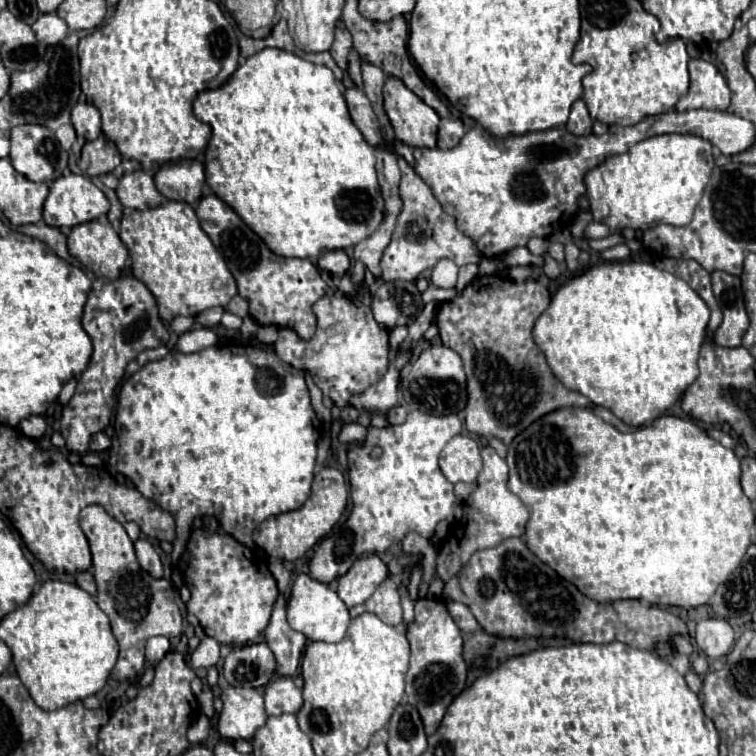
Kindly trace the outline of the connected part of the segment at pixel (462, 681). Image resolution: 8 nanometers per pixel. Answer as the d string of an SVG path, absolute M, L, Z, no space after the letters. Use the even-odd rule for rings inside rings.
M420 598L414 606L416 620L406 630L412 646L410 670L406 674L408 702L418 708L426 734L434 734L450 702L466 688L466 664L462 660L462 634L446 610L444 600Z

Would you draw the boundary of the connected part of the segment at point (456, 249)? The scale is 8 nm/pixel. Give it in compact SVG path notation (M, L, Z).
M398 158L400 170L402 170L402 180L400 180L400 198L404 202L404 208L398 216L398 230L392 236L392 242L386 246L380 268L382 268L382 280L408 280L415 281L424 270L432 268L438 260L448 258L454 260L458 266L464 264L478 264L480 262L480 252L474 246L474 242L464 236L458 228L456 222L450 214L442 210L442 222L440 222L440 204L434 198L430 186L414 172L414 168L404 160Z

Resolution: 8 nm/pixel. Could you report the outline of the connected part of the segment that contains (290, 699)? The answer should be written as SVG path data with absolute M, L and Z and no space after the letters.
M276 678L266 686L264 708L268 716L280 716L286 712L296 714L302 708L302 692L292 678Z

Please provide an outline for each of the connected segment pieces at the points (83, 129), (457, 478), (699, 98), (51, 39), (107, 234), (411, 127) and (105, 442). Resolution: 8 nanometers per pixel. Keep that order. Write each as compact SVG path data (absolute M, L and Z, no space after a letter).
M76 104L72 108L72 124L80 142L90 142L100 136L100 112L92 104Z
M468 434L454 436L440 456L440 470L452 482L476 482L482 470L482 458L478 444Z
M690 60L690 92L676 104L678 112L692 108L726 110L730 106L730 90L718 68L706 60Z
M54 12L40 14L38 20L32 24L32 30L34 30L36 38L42 44L48 44L48 46L60 44L66 38L66 34L68 34L66 22L62 18L58 18Z
M84 222L68 236L70 254L102 280L116 280L126 264L128 250L110 222Z
M394 76L384 84L384 110L400 142L412 148L436 148L438 114Z
M104 432L94 434L92 440L90 440L90 450L94 450L94 452L102 452L102 450L106 450L106 448L110 448L110 438L108 438Z

